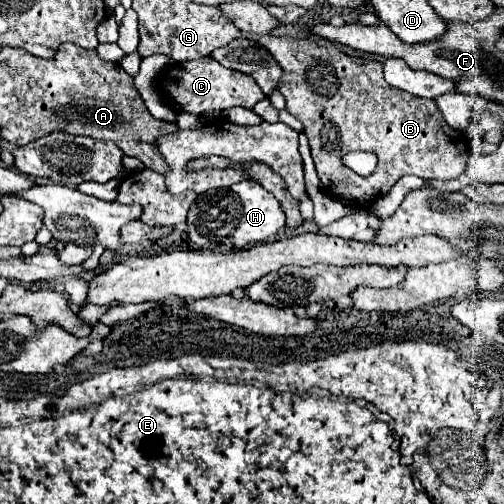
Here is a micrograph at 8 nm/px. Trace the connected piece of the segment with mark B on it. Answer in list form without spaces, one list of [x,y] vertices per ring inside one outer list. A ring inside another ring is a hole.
[[[246,34],[246,38],[256,40],[264,48],[272,52],[272,56],[280,62],[284,76],[280,82],[280,92],[286,98],[286,110],[304,124],[304,132],[310,140],[312,158],[316,164],[318,178],[332,198],[356,202],[362,206],[372,206],[384,194],[392,190],[398,178],[406,174],[414,174],[420,178],[440,178],[450,180],[458,178],[466,172],[466,164],[470,158],[470,144],[458,138],[452,128],[444,122],[440,108],[434,100],[416,98],[404,90],[396,90],[384,82],[382,64],[378,60],[366,60],[358,56],[348,56],[344,52],[332,50],[326,44],[318,44],[310,38],[290,38],[290,36],[272,36],[272,34]],[[352,150],[374,152],[378,156],[378,166],[370,176],[360,176],[348,166],[344,166],[344,154]]]

